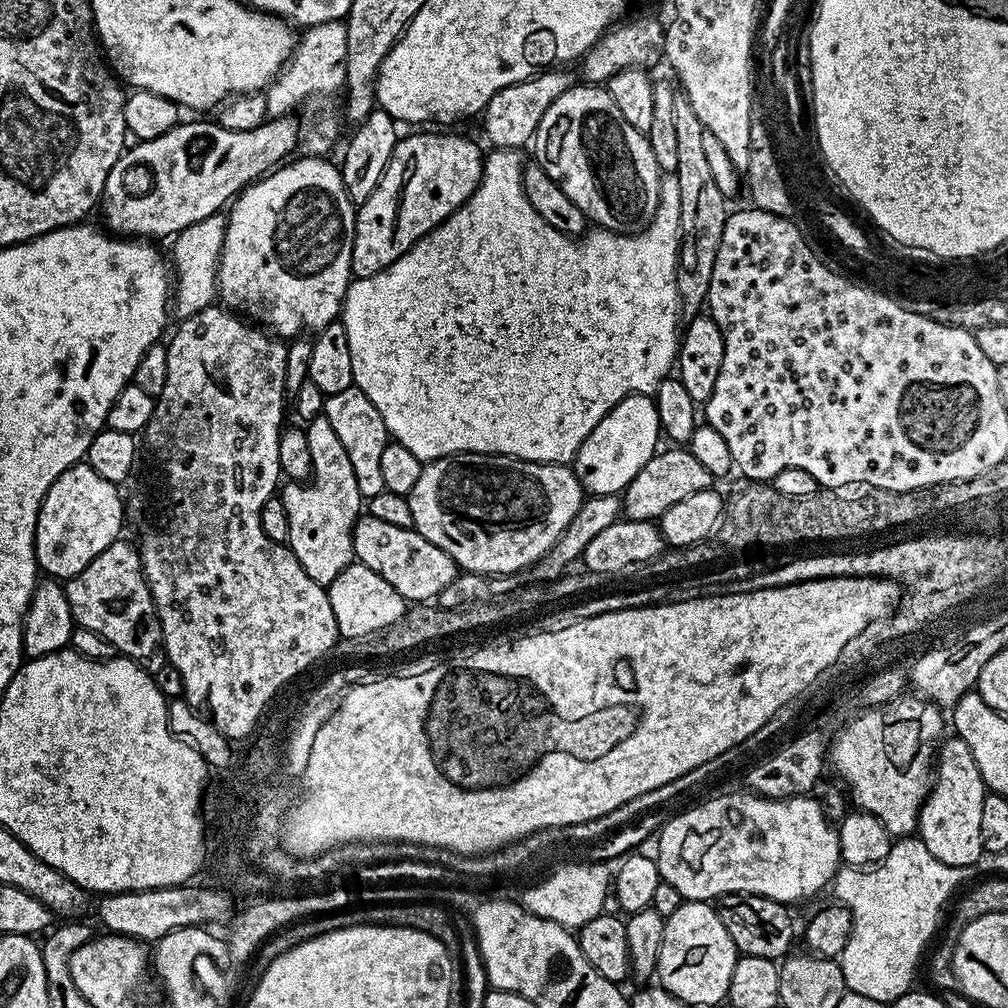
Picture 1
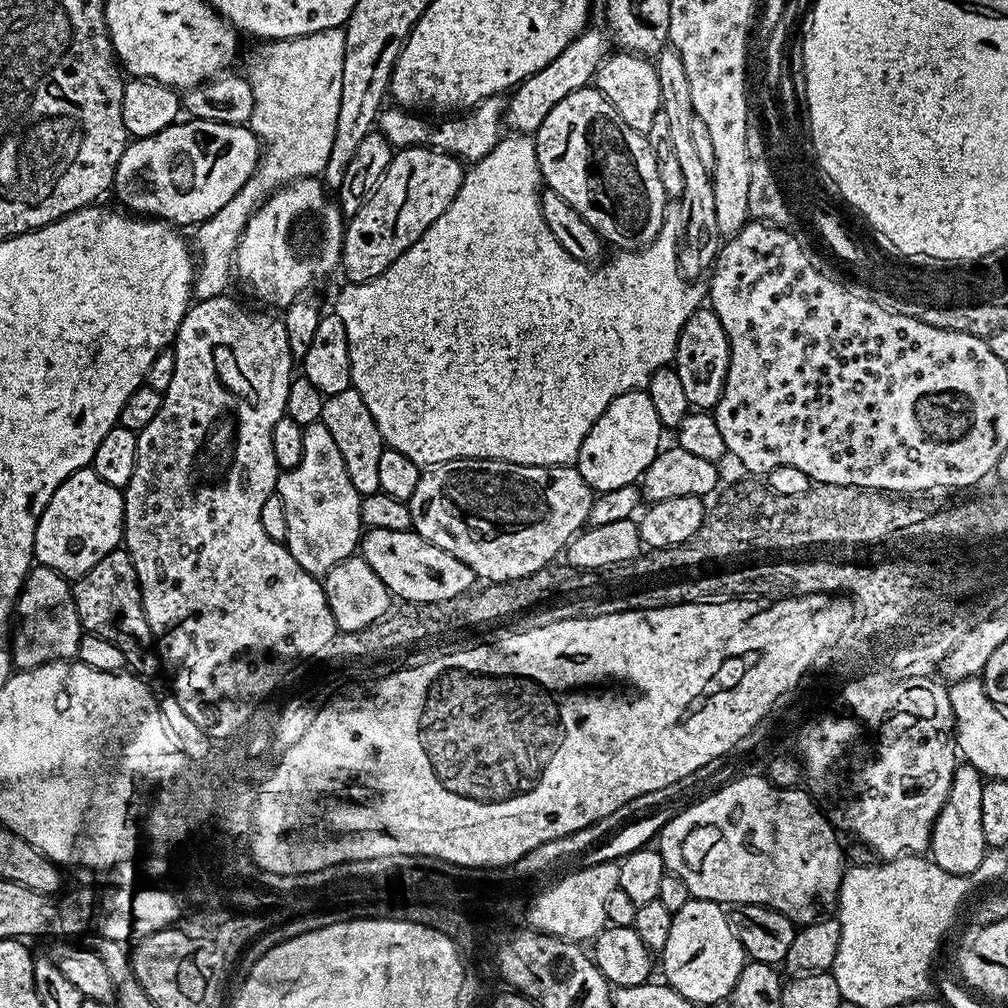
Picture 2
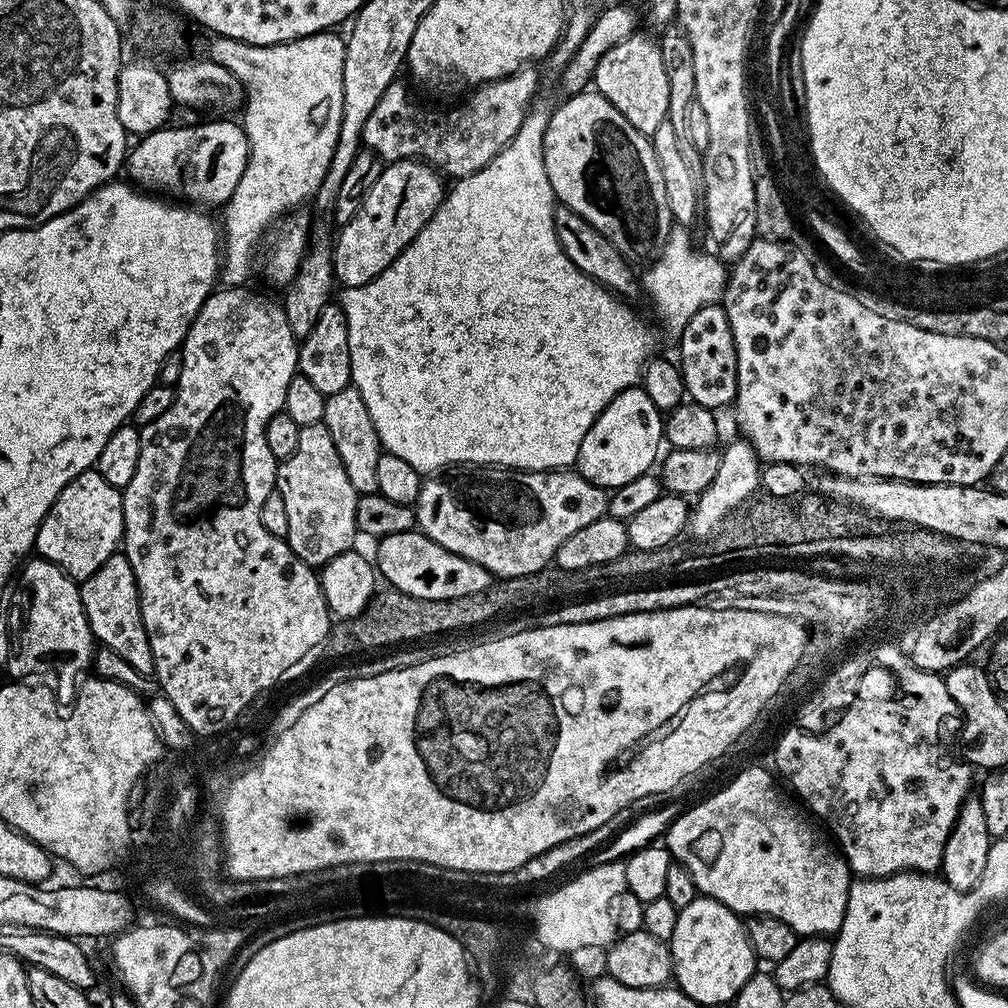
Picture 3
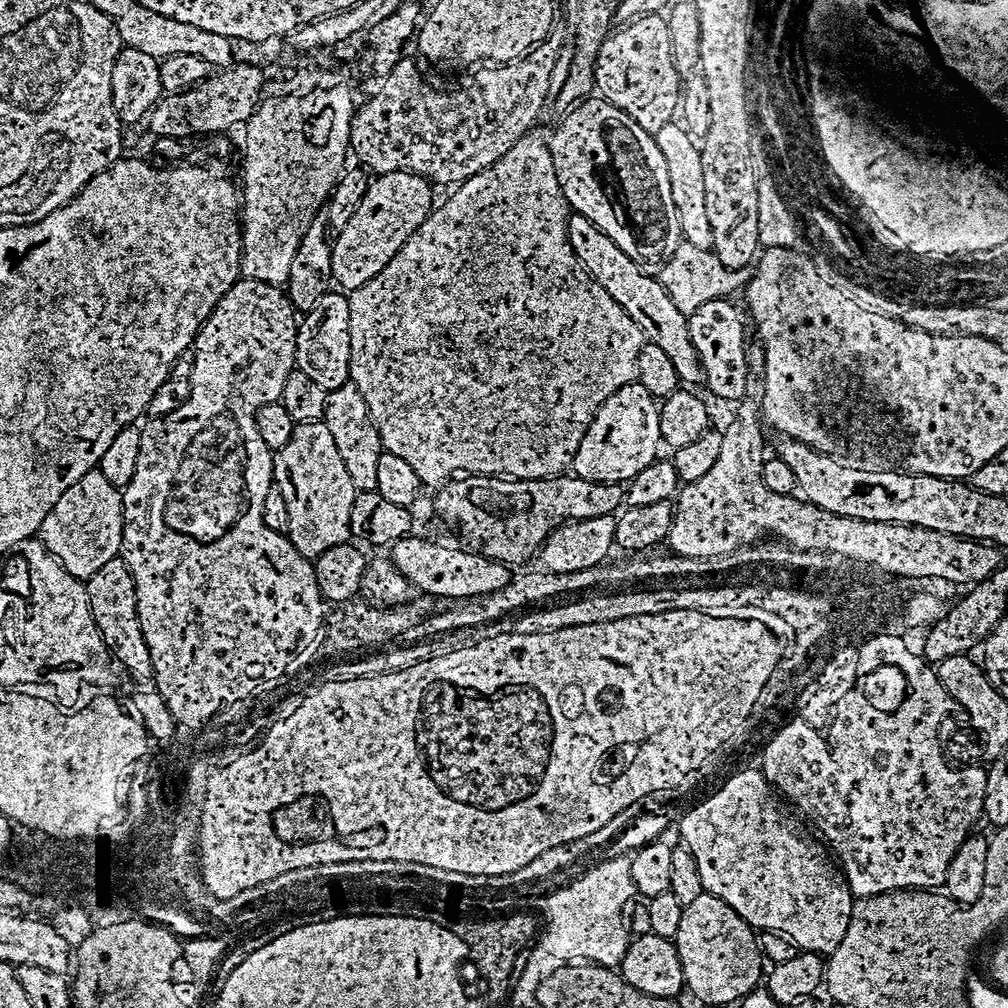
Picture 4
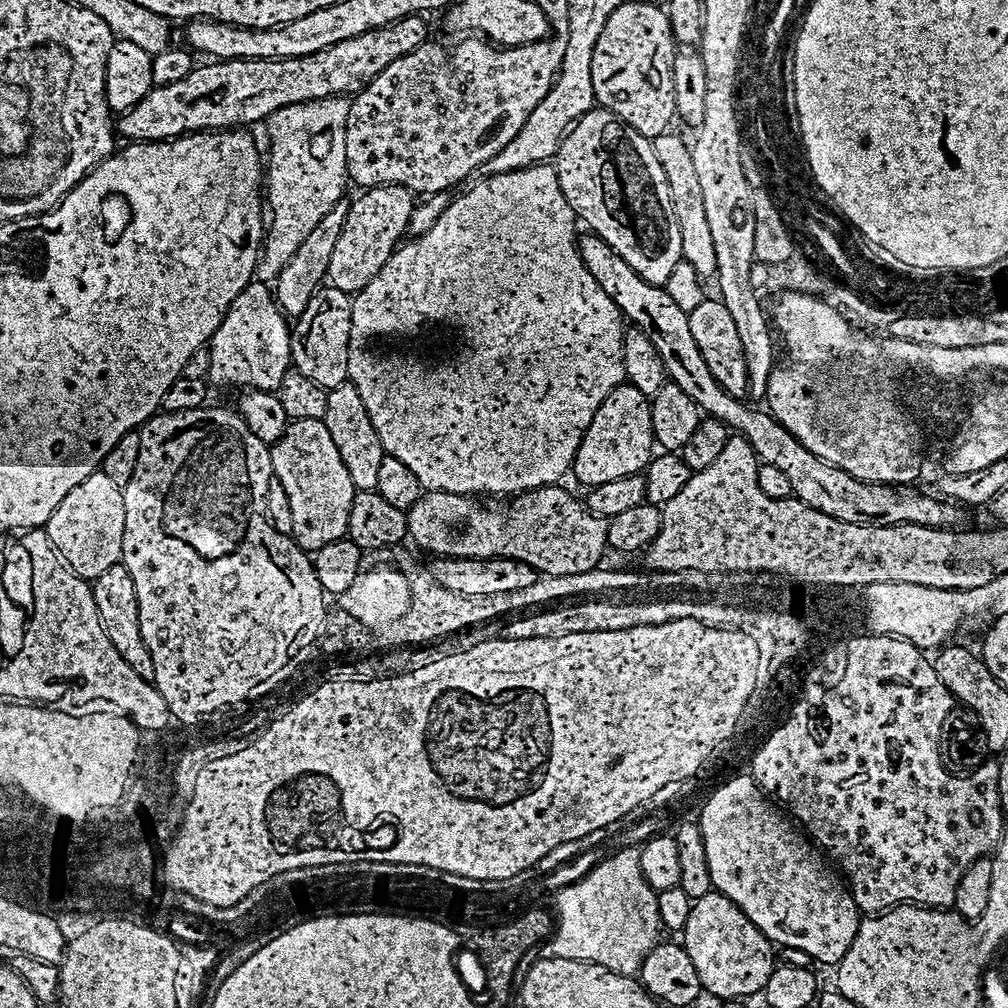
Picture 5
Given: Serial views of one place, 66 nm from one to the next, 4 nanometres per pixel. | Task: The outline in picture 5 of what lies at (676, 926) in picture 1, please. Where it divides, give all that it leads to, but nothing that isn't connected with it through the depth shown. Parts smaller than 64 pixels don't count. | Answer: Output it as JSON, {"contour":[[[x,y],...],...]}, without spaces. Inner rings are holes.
{"contour":[[[713,890],[692,901],[682,943],[686,954],[690,954],[690,962],[694,962],[694,968],[698,970],[700,987],[707,995],[709,992],[712,996],[720,996],[721,1001],[726,1001],[752,996],[755,992],[756,995],[763,993],[774,967],[774,945],[722,893]]]}

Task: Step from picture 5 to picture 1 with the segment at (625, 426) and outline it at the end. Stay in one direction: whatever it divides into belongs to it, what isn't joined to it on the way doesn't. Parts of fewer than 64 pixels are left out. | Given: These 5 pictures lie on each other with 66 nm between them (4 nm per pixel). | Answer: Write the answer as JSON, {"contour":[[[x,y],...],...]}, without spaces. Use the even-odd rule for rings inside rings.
{"contour":[[[627,396],[614,406],[614,410],[610,410],[610,414],[606,414],[606,418],[602,418],[602,422],[598,422],[598,426],[594,426],[594,430],[590,430],[590,434],[576,451],[574,471],[580,479],[581,488],[585,493],[594,496],[614,496],[623,493],[634,474],[638,474],[638,470],[642,470],[642,466],[646,466],[646,462],[650,462],[650,458],[656,455],[656,443],[659,440],[662,440],[662,429],[655,399],[652,396]]]}

